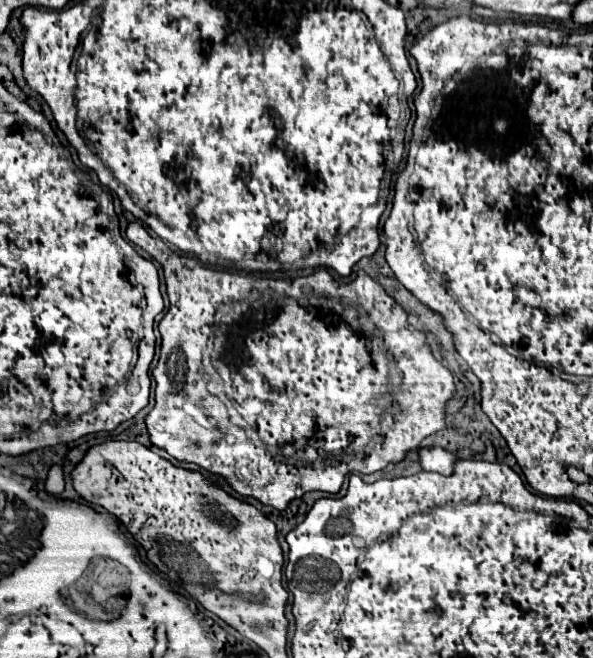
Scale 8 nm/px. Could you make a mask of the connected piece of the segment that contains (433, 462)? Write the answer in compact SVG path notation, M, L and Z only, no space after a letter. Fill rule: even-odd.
M434 446L434 448L420 450L420 462L422 462L424 470L432 470L432 472L450 476L454 472L454 464L458 462L458 456L446 448Z

